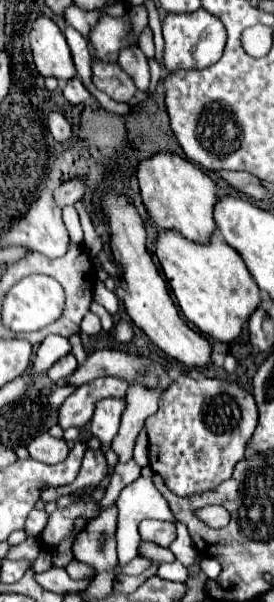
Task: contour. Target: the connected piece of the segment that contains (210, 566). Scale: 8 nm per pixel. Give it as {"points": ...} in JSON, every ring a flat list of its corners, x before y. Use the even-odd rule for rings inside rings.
{"points":[[203,556,201,558,201,568,207,574,207,578,211,578,211,580,221,574,221,564,215,558,211,558,211,556]]}

